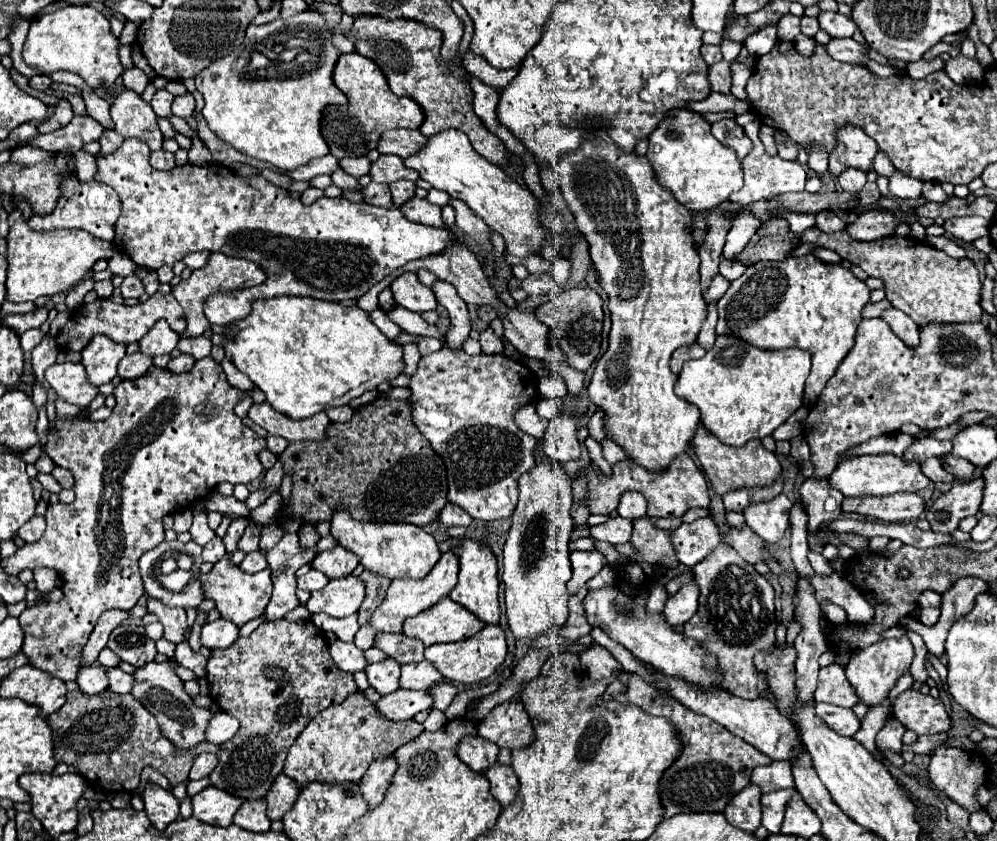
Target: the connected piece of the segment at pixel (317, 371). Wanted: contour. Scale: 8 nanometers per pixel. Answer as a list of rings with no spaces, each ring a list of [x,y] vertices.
[[[297,296],[255,300],[251,314],[227,324],[225,334],[229,336],[223,340],[225,356],[265,392],[267,402],[275,410],[295,420],[309,418],[329,406],[347,406],[353,398],[367,390],[375,390],[377,384],[389,382],[403,372],[401,346],[387,340],[385,334],[369,320],[369,314],[359,306],[343,306],[339,302]]]

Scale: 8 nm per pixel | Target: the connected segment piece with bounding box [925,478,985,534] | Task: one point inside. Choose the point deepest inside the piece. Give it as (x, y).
(964, 499)

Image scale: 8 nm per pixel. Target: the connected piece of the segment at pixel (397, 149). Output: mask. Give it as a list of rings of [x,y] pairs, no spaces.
[[[397,128],[397,130],[389,130],[381,136],[377,150],[381,154],[395,154],[399,158],[407,158],[407,156],[413,156],[415,152],[419,152],[419,148],[423,148],[423,144],[427,144],[427,138],[419,130]]]

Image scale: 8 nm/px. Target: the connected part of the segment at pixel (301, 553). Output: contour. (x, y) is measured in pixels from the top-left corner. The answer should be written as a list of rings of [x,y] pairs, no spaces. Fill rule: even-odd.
[[[285,534],[273,550],[267,550],[267,562],[273,580],[273,596],[265,610],[267,620],[283,618],[289,610],[299,606],[295,596],[295,572],[303,564],[309,564],[315,556],[315,548],[301,548],[297,534]]]

